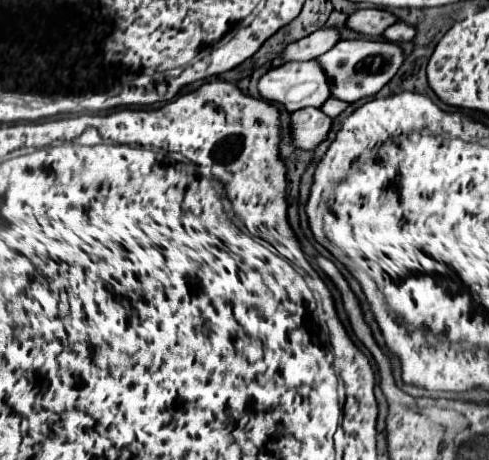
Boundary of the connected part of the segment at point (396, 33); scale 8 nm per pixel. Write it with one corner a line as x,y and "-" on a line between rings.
397,21
397,23
393,23
391,27
387,27
387,29
383,31
383,37
385,37
387,41
393,41
393,43
397,43
397,41
411,41
411,39
415,37
415,29
409,27
409,25
403,23
403,21

